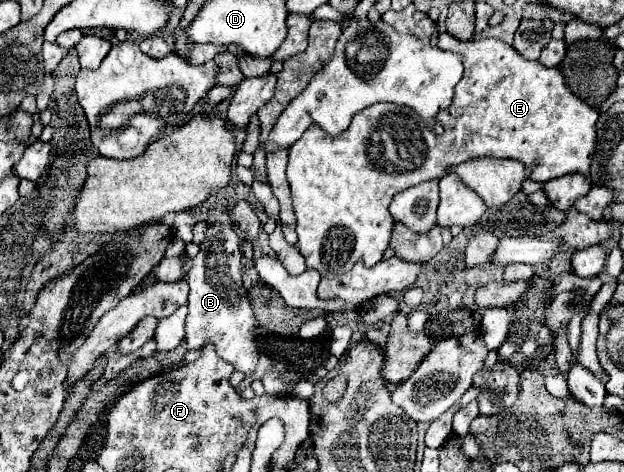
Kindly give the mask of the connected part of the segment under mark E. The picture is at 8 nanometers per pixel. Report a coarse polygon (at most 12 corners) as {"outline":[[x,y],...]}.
{"outline":[[500,39],[438,47],[438,117],[376,103],[288,149],[296,247],[376,265],[392,197],[476,157],[590,173],[598,111]]}

